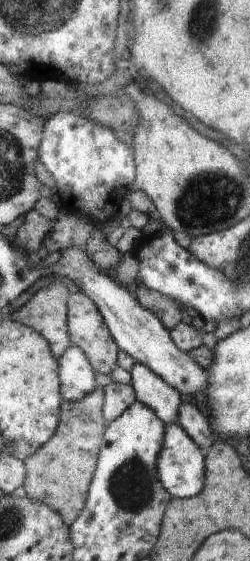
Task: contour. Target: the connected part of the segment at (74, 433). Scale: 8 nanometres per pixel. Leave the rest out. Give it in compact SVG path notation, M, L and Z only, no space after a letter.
M100 387L100 390L87 394L79 401L64 401L64 422L60 422L60 434L24 460L29 479L23 485L27 497L44 502L58 511L69 527L84 508L89 484L96 470L107 430L103 418L105 398L106 391Z

